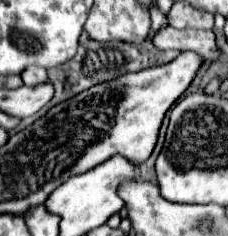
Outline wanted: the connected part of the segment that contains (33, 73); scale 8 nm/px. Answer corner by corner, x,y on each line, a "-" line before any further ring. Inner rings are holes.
29,68
29,72
23,72
21,78
23,78
25,86
39,86
39,84
49,82
47,70
43,70
43,68

